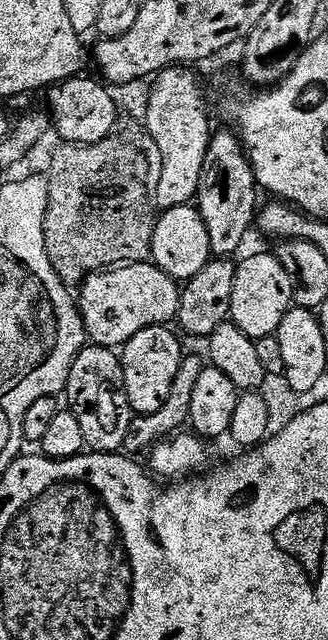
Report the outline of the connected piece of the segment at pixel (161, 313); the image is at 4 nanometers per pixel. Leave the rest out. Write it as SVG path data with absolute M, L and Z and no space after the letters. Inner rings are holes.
M152 263L124 265L87 277L77 290L76 304L89 344L102 345L105 349L117 350L128 344L132 335L153 325L170 323L170 320L178 313L178 289L180 289L179 284L173 278L161 273Z

